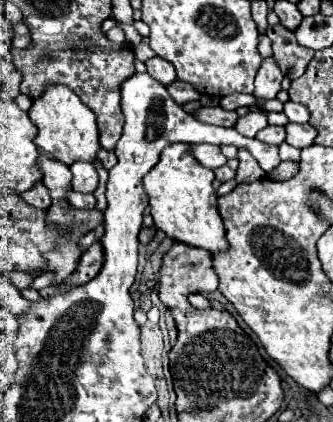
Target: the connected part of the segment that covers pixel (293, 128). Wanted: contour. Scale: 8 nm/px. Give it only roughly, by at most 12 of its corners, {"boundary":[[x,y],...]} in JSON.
{"boundary":[[289,122],[285,142],[311,146],[317,132],[311,124]]}

